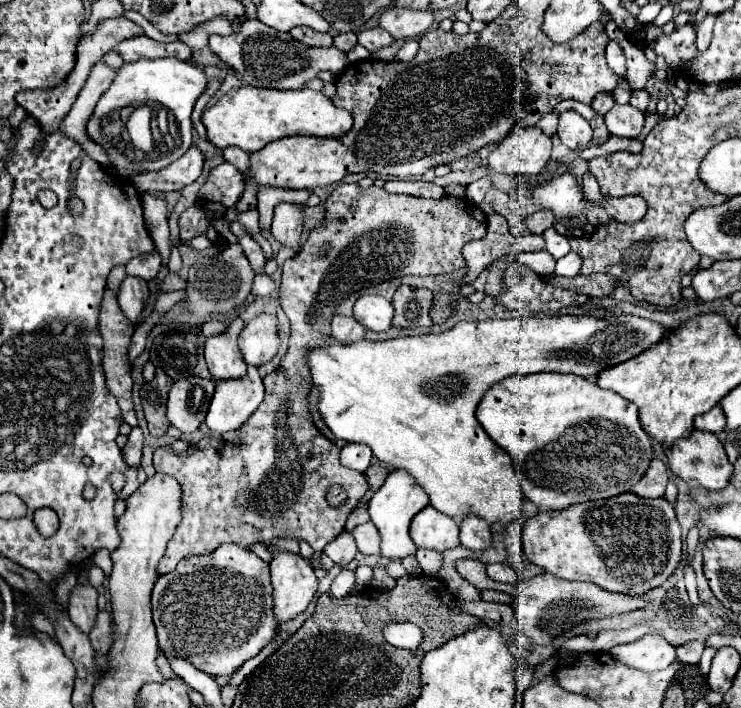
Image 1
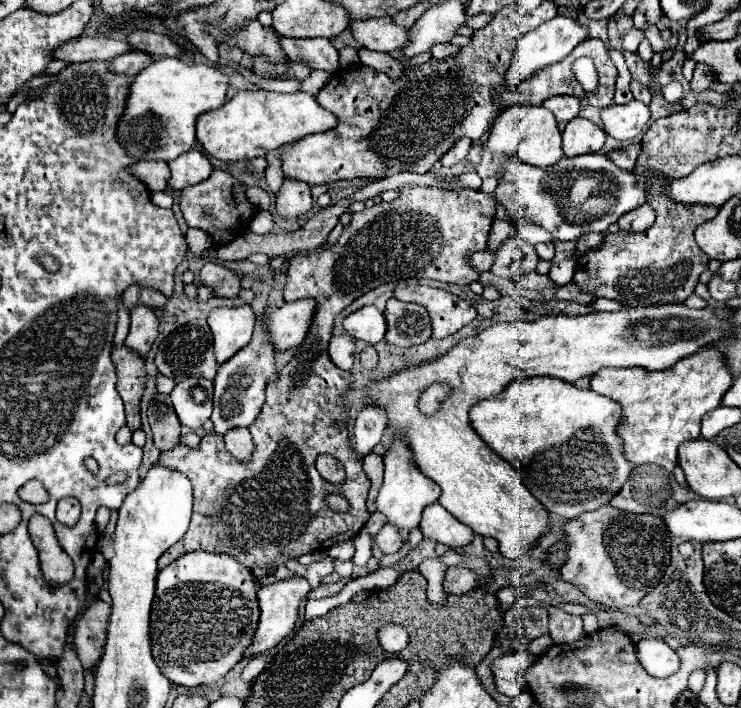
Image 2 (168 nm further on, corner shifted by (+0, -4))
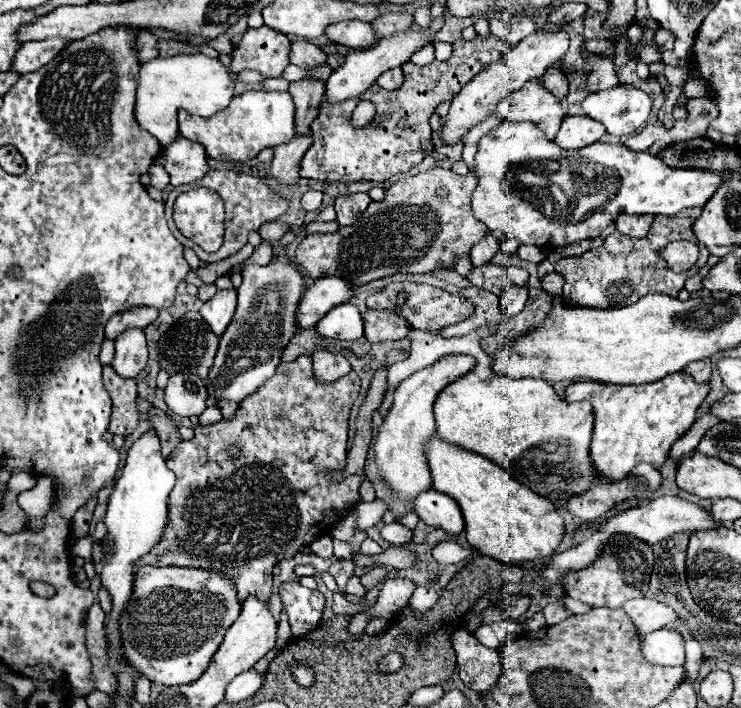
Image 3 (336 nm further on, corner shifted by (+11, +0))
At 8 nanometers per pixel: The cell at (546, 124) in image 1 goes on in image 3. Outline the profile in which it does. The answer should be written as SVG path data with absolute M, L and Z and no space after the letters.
M557 60L551 68L545 70L543 74L543 82L547 86L547 90L551 90L553 94L557 94L557 98L565 98L567 92L569 92L569 82L565 78L565 72L563 72L563 62Z

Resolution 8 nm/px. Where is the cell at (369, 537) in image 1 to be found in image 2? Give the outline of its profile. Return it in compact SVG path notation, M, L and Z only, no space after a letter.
M382 526L382 530L374 536L374 544L384 552L384 554L392 554L392 552L398 552L404 544L402 536L398 530L392 530L392 526Z

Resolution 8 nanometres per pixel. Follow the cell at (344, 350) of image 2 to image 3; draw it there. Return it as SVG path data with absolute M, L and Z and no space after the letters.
M317 350L313 352L313 374L317 376L317 382L329 384L345 374L351 372L349 362L341 354L331 354L327 350Z

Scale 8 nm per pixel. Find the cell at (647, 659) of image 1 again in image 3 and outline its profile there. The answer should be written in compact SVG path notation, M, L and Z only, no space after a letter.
M667 628L655 630L641 640L641 650L645 658L661 666L681 666L685 662L685 640L681 634Z

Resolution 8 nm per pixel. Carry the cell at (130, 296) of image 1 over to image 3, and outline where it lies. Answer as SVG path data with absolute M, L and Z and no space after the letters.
M127 330L115 340L113 370L123 378L135 378L147 364L147 342L143 330Z

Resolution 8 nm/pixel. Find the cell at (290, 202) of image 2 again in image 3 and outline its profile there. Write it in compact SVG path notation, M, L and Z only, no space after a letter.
M311 130L301 136L295 134L287 144L275 146L275 158L271 162L271 174L279 184L295 184L299 180L299 164L303 154L313 144Z

